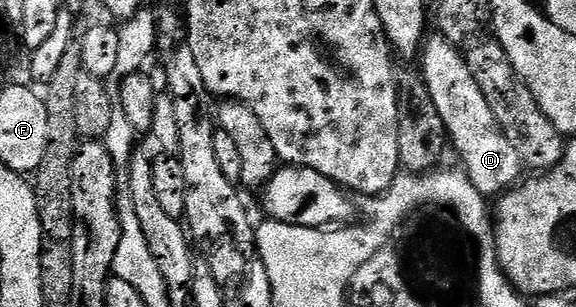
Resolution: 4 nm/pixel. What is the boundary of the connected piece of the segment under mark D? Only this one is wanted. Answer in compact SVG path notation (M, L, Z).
M430 36L424 43L421 62L422 78L426 81L425 93L432 96L436 112L443 121L453 149L458 149L458 154L462 157L460 162L471 184L483 196L501 196L519 185L524 174L520 156L516 148L512 148L508 136L504 136L496 116L492 116L492 108L488 108L488 100L484 98L480 84L476 84L463 51L453 46L447 38Z

